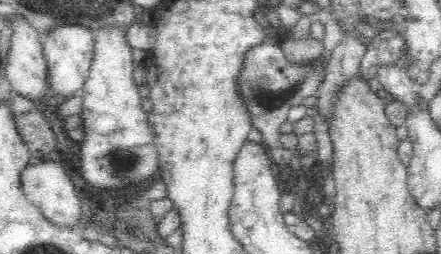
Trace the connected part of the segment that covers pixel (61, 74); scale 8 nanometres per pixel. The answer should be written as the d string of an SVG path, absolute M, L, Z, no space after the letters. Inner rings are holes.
M78 23L55 25L46 36L42 36L44 57L50 71L49 85L56 95L67 98L80 93L91 68L94 38L92 29Z

